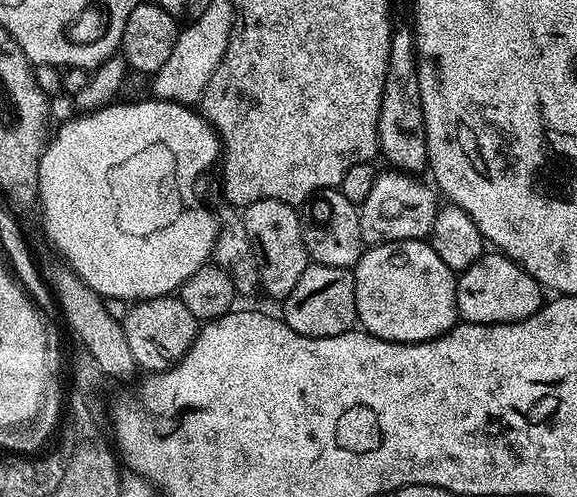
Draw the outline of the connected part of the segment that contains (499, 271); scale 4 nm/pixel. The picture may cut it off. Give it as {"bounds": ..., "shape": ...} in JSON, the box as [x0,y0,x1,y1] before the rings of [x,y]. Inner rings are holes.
{"bounds":[455,253,544,323],"shape":[[[484,253],[455,281],[455,310],[458,318],[465,323],[520,323],[525,321],[525,317],[533,317],[533,313],[537,313],[544,302],[544,288],[539,286],[532,275],[525,273],[525,269],[521,269],[502,253]]]}

